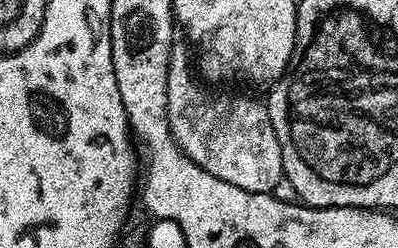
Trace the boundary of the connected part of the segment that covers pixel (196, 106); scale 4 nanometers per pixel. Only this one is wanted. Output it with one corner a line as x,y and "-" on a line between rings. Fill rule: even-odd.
175,47
170,51
170,62
168,63
168,123
170,124
170,134
174,136
175,143
182,153
188,159
192,159
192,163
196,163
200,167
204,167
204,171
208,171
208,175
216,175
216,179
224,179
224,183
232,183
232,187
244,187
244,191
252,191
253,193
274,193
277,190
277,185
280,186
284,181
284,174
282,171
282,156
280,155
280,139
276,139
276,131
272,127
272,119
270,112
266,110
265,104
260,100
253,101
250,97
241,97
238,93
213,93
201,80
193,81
189,77
192,73
192,57
185,53
181,47

